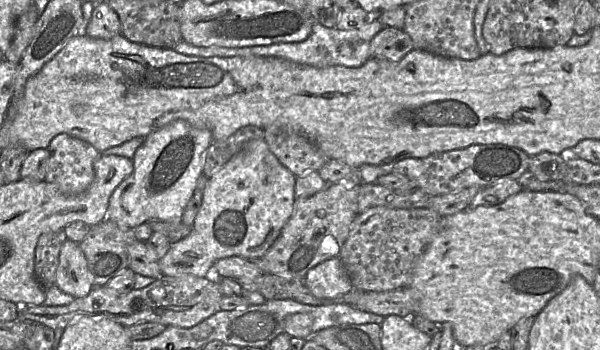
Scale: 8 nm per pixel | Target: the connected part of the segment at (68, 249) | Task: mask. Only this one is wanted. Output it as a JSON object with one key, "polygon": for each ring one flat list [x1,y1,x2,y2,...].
{"polygon":[[70,239,61,247,54,284,74,298,85,297,93,289,86,258,79,244]]}

